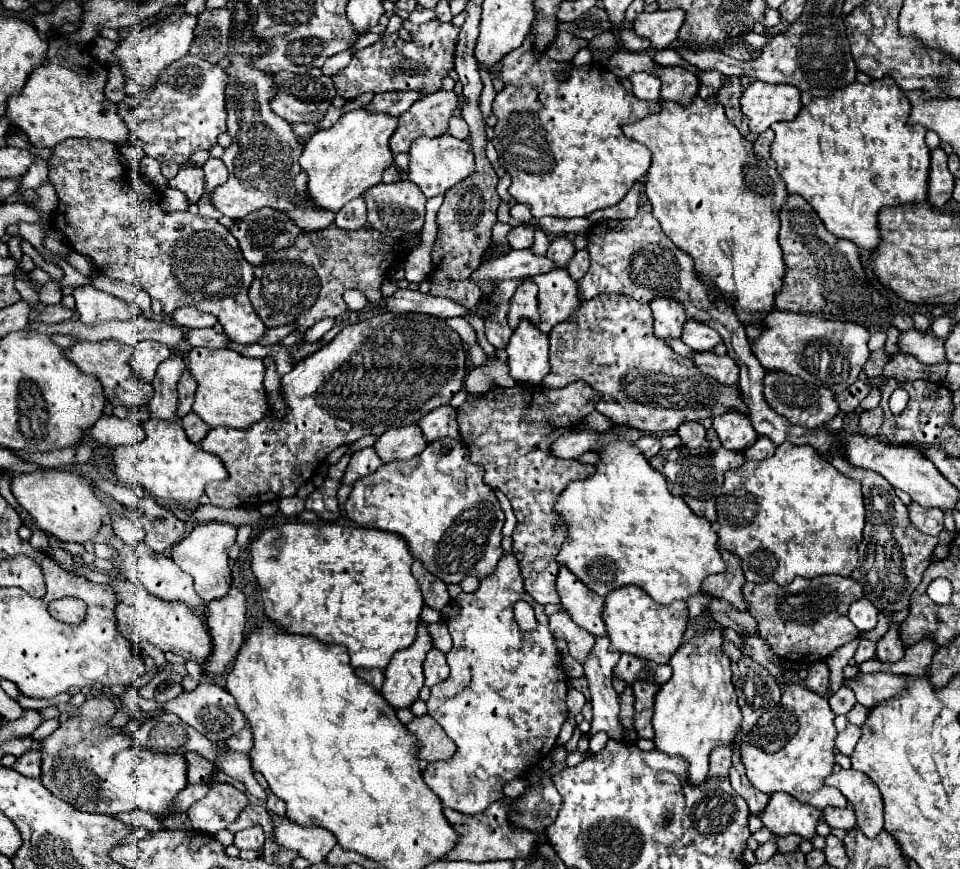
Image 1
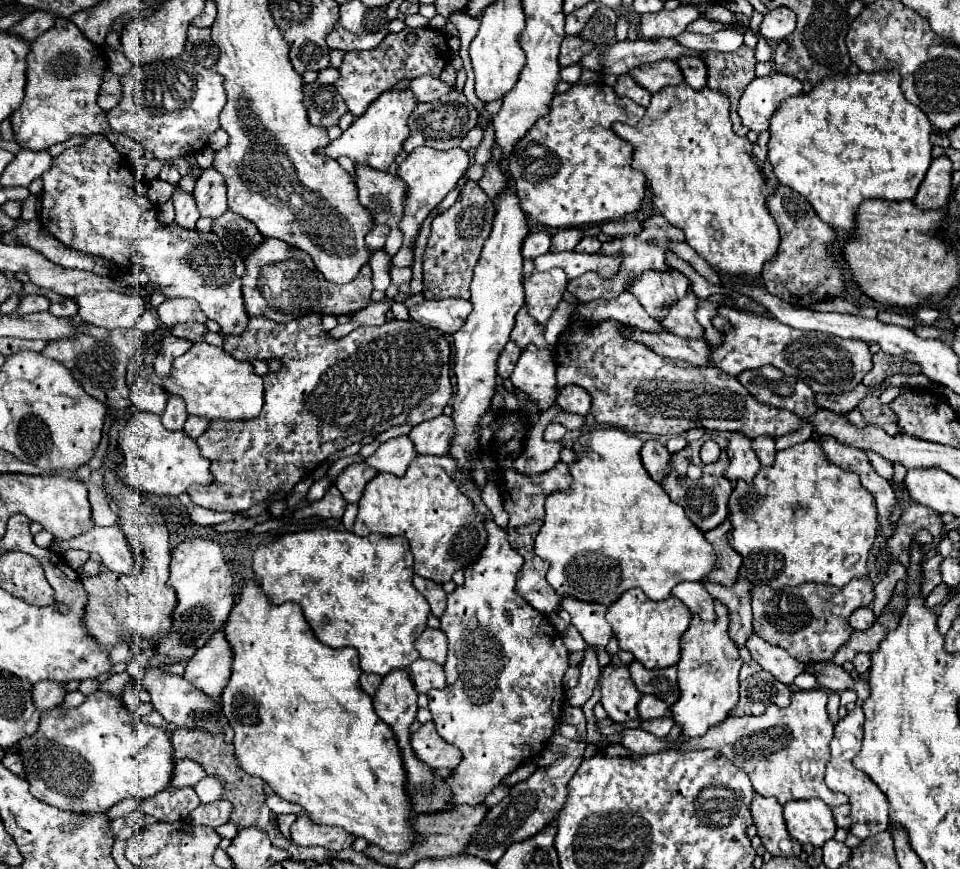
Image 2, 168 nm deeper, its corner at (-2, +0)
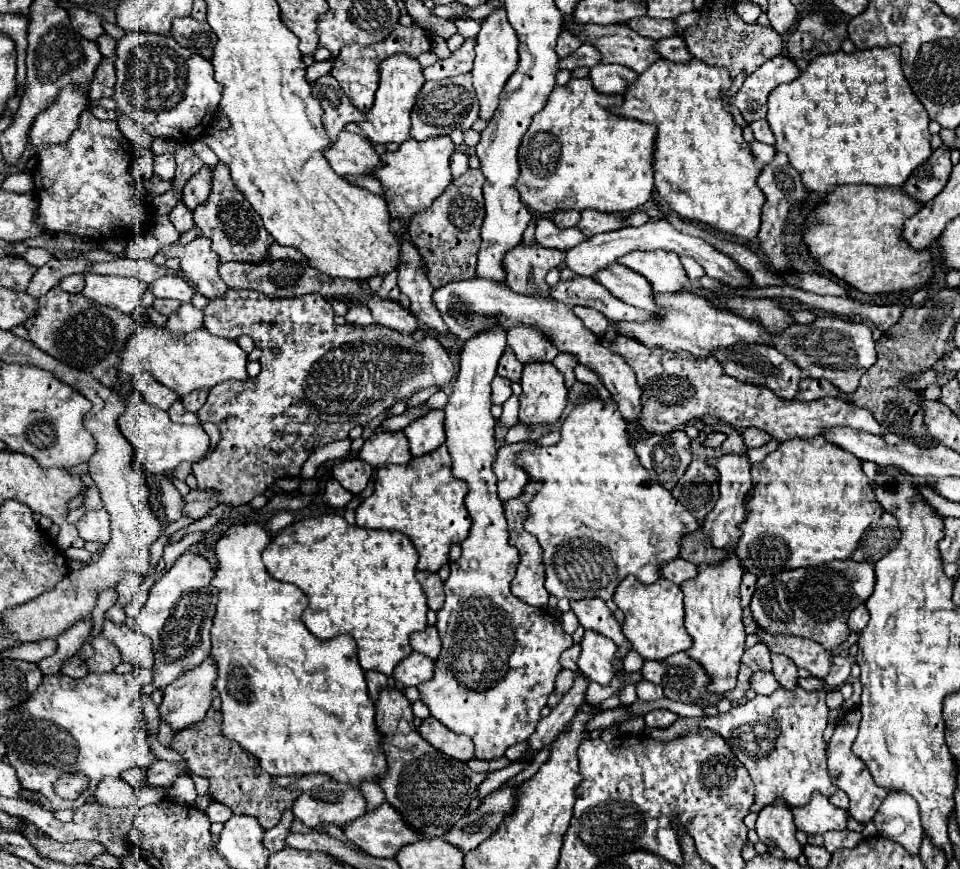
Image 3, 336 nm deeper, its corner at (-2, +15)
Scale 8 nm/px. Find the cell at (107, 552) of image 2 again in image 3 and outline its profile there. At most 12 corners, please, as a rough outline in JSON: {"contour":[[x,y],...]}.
{"contour":[[87,512],[77,522],[79,536],[109,544],[109,514]]}

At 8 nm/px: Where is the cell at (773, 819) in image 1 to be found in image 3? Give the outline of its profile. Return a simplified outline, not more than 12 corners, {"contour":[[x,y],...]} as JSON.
{"contour":[[827,796],[795,808],[797,830],[825,834],[843,830],[849,814]]}

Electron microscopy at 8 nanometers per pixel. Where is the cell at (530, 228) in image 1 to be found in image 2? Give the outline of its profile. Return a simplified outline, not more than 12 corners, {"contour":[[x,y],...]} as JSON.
{"contour":[[529,233],[523,243],[523,257],[549,253],[551,235]]}

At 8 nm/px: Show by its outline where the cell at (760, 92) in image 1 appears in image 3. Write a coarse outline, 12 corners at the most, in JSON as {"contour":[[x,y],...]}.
{"contour":[[787,56],[759,66],[733,96],[747,122],[765,118],[769,92],[801,74]]}

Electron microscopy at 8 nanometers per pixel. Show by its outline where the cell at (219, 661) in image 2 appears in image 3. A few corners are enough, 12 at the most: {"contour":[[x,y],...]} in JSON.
{"contour":[[211,656],[163,690],[161,720],[173,730],[211,708],[217,664]]}

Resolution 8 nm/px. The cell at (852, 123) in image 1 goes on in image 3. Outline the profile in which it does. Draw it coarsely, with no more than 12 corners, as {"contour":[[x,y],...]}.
{"contour":[[897,46],[817,56],[767,122],[819,196],[931,156]]}

